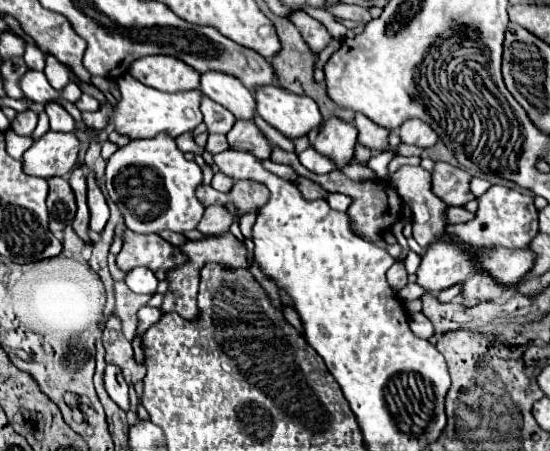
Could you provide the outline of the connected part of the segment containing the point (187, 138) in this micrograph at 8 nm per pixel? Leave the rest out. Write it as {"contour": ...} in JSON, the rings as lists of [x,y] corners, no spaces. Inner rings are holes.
{"contour":[[[183,133],[183,135],[179,135],[179,137],[175,139],[175,141],[177,141],[177,147],[179,147],[181,151],[191,151],[191,153],[203,153],[203,149],[195,145],[195,141],[193,141],[193,135],[191,135],[191,133]]]}

